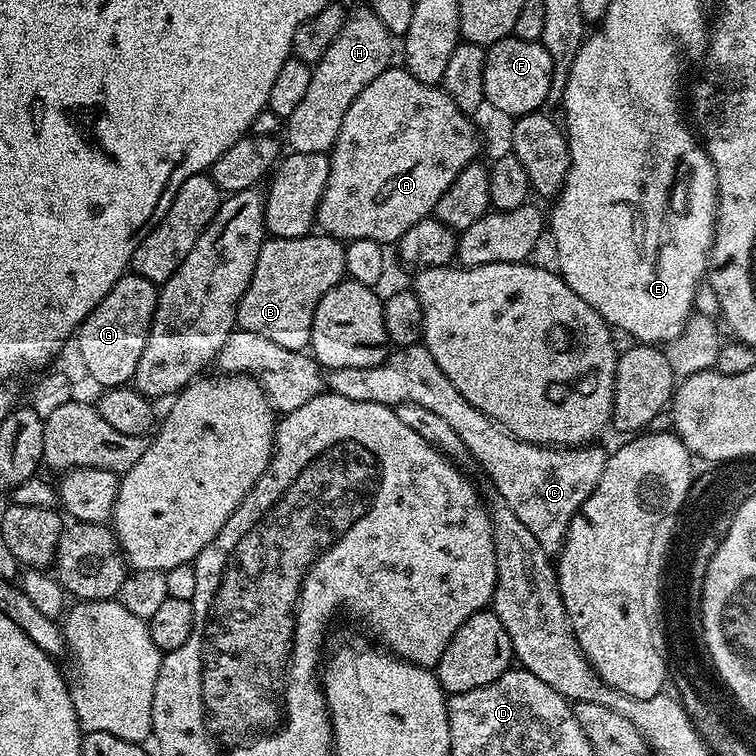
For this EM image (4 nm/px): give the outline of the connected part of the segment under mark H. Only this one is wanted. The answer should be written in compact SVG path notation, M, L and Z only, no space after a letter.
M361 6L353 16L351 13L345 19L342 30L338 30L338 38L330 42L330 50L326 50L312 68L310 86L302 102L298 102L294 114L286 118L288 144L292 152L331 153L338 130L342 130L342 118L346 118L346 110L350 110L350 102L354 102L354 98L358 98L358 94L362 94L362 90L366 90L366 86L370 86L370 82L374 82L374 78L393 63L392 43L392 33L371 8Z

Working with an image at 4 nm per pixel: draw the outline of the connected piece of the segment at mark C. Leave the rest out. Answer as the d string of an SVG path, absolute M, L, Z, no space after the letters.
M423 343L389 351L388 357L378 366L331 369L326 376L326 388L354 402L378 402L389 406L417 403L438 414L458 434L465 453L484 467L502 503L514 512L549 554L559 553L574 514L582 502L594 494L609 458L607 451L596 448L600 446L565 448L527 444L525 440L516 439L458 394L454 382L442 374L438 362L434 362L434 354L430 354Z

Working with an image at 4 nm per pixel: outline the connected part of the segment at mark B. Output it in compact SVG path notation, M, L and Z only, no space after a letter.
M309 234L302 238L268 238L258 254L258 262L254 266L254 274L250 278L250 286L246 286L246 294L242 294L240 305L236 308L236 322L239 331L259 334L269 342L278 346L286 346L286 350L303 352L311 345L312 327L314 326L314 310L318 302L330 289L345 279L346 254L345 245L332 236Z

